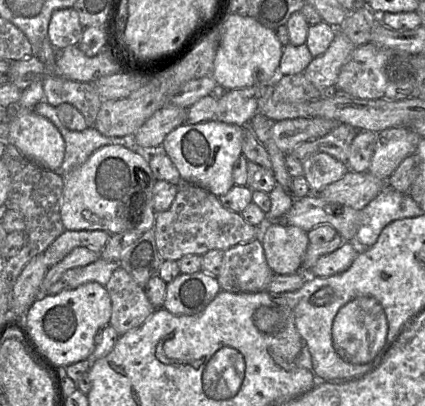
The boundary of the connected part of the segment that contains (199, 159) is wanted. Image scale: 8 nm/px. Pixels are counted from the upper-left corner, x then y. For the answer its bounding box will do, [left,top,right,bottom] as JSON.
[162,120,244,195]

